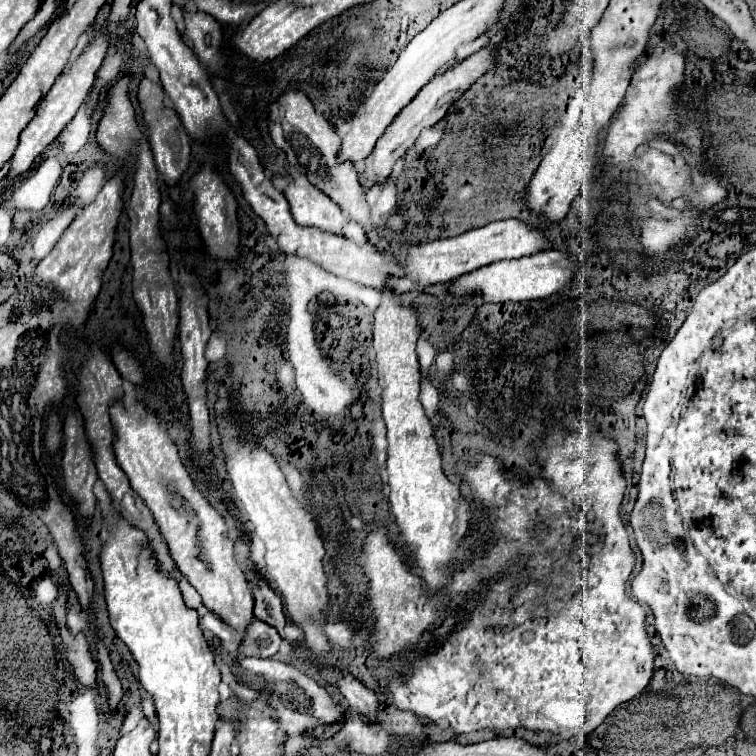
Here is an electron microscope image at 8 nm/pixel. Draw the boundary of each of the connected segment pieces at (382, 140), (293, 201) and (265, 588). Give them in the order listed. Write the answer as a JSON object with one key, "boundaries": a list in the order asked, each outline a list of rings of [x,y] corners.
{"boundaries":[[[[490,44],[490,46],[486,46],[486,48],[482,48],[482,50],[478,50],[476,54],[468,56],[464,62],[456,64],[454,68],[450,68],[446,74],[434,78],[428,86],[424,86],[424,88],[418,92],[416,100],[412,100],[412,104],[406,106],[406,108],[392,120],[392,124],[386,128],[386,132],[378,138],[378,142],[376,142],[376,146],[374,146],[374,150],[372,150],[372,156],[366,160],[366,168],[364,168],[364,172],[360,174],[360,184],[362,184],[364,190],[368,190],[368,188],[372,188],[372,186],[376,186],[376,184],[382,184],[382,182],[390,176],[394,162],[396,162],[400,156],[404,156],[404,152],[406,152],[410,146],[414,146],[414,142],[416,142],[416,138],[420,136],[420,132],[422,132],[424,128],[434,126],[436,122],[440,122],[440,120],[446,116],[446,110],[452,106],[452,102],[454,102],[456,98],[460,98],[460,94],[466,92],[466,88],[472,86],[472,84],[494,64],[494,56],[492,56],[494,50],[496,50],[494,44]]],[[[290,176],[282,194],[286,196],[292,216],[300,226],[308,224],[328,232],[342,230],[344,216],[340,208],[316,186],[312,186],[306,176]]],[[[246,552],[246,572],[250,574],[250,584],[256,586],[254,590],[254,618],[262,620],[270,626],[274,626],[280,634],[284,634],[284,626],[286,626],[286,614],[282,608],[282,600],[280,596],[270,588],[268,580],[258,572],[256,564],[250,558],[250,552]]]]}

